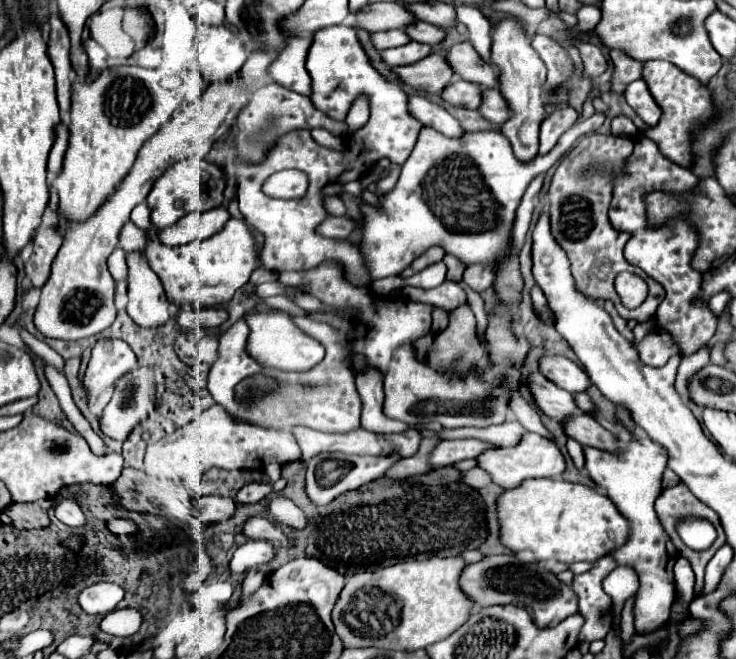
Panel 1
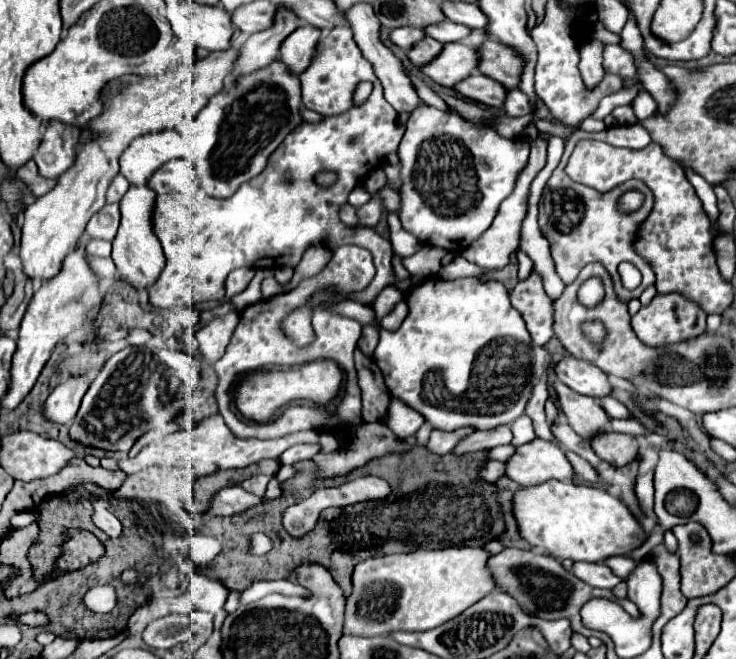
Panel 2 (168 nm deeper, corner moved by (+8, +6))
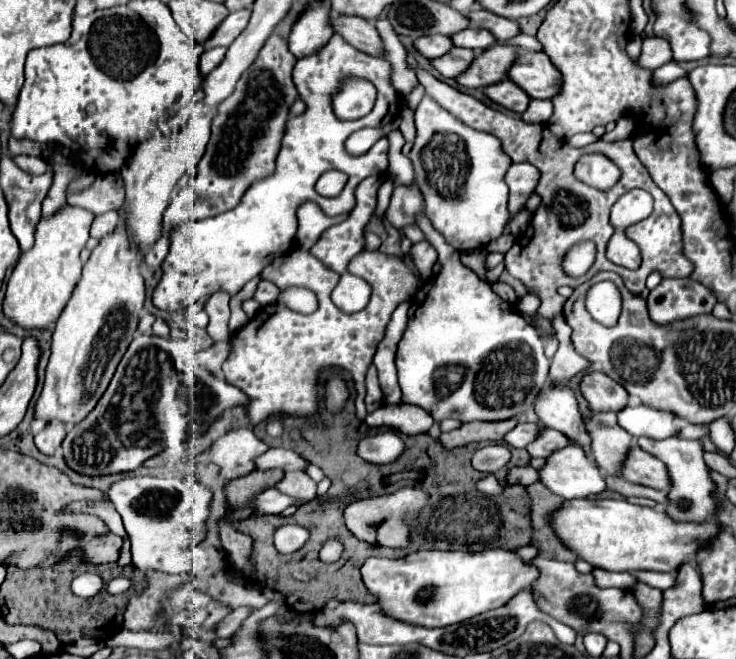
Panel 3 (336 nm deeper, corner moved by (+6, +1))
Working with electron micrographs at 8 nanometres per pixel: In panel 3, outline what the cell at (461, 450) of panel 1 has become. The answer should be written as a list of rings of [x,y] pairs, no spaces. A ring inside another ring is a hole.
[[[517,423],[513,427],[513,431],[505,433],[503,441],[511,447],[525,447],[527,443],[531,443],[535,439],[537,429],[539,429],[539,425],[535,425],[535,423]]]

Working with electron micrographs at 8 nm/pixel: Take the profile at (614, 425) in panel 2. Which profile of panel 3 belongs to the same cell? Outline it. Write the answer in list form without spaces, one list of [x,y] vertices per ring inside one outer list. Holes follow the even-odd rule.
[[[685,421],[681,425],[681,433],[677,433],[679,439],[699,439],[703,435],[707,435],[707,429],[705,427],[701,427],[701,425],[689,425]]]

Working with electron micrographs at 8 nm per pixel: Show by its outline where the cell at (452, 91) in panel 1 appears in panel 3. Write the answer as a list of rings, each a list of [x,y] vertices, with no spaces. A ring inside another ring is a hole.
[[[499,81],[497,85],[489,85],[483,89],[483,93],[497,105],[505,107],[505,109],[511,109],[515,113],[523,113],[529,105],[529,97],[511,81]]]

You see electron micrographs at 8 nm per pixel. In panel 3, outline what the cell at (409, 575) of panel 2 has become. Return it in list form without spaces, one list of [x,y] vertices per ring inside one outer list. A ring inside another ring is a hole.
[[[505,549],[415,551],[401,559],[369,557],[361,567],[361,575],[385,615],[427,629],[461,623],[483,611],[501,607],[537,581],[537,569]]]

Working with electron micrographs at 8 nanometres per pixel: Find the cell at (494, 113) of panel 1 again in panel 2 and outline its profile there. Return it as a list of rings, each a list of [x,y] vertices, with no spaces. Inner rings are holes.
[[[511,90],[507,94],[507,100],[505,100],[505,112],[507,112],[507,116],[529,114],[533,106],[535,106],[535,102],[531,104],[531,98],[525,96],[521,90]]]

